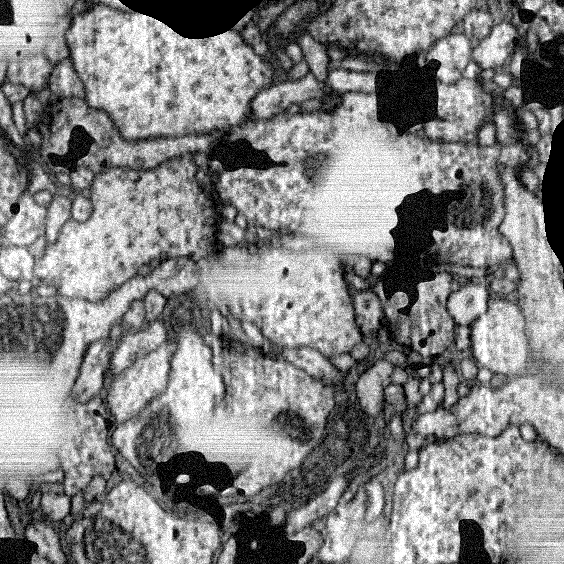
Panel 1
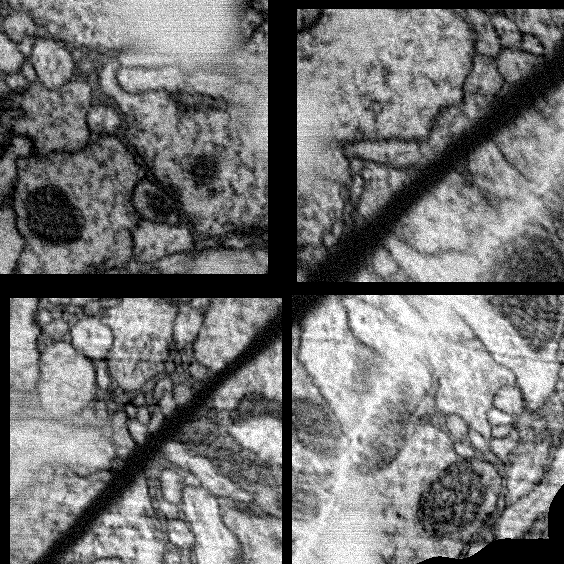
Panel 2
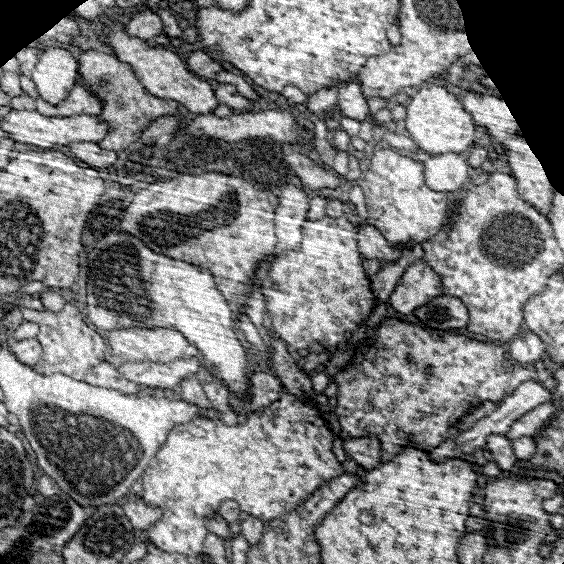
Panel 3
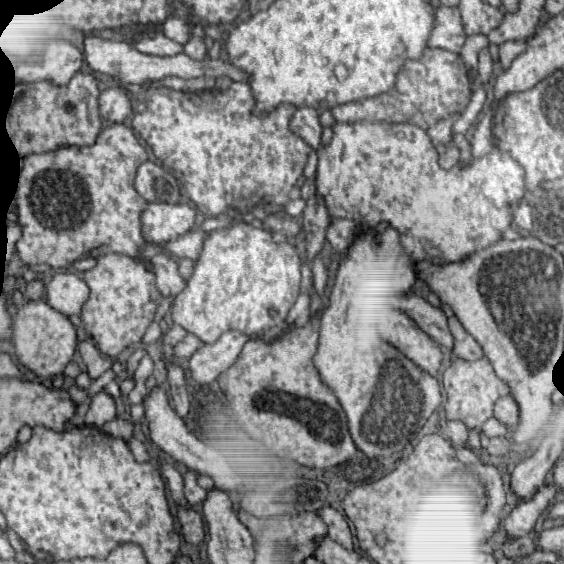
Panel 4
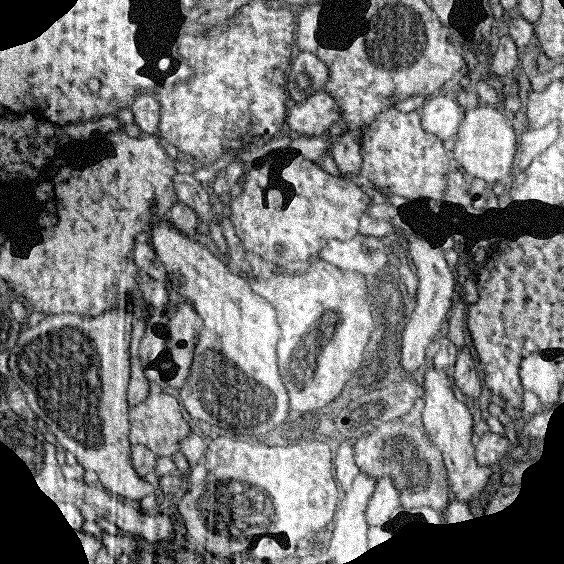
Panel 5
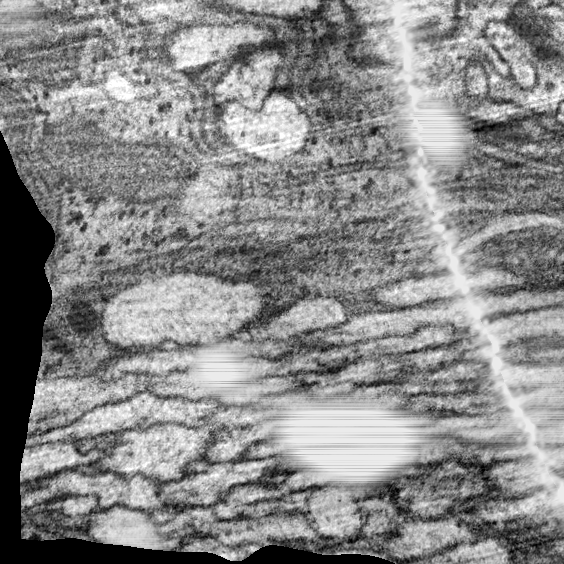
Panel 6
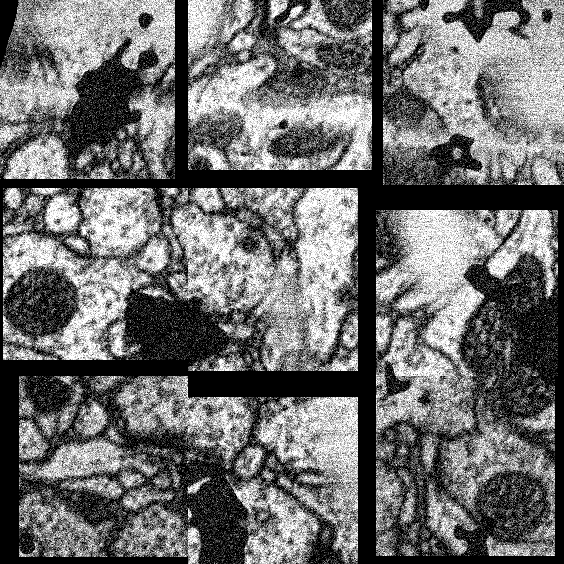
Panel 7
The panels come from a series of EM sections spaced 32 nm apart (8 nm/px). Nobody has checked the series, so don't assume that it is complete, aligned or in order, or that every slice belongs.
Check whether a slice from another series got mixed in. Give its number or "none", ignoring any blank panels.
6

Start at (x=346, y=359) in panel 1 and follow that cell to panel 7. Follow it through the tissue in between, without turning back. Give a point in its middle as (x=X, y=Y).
(x=156, y=128)

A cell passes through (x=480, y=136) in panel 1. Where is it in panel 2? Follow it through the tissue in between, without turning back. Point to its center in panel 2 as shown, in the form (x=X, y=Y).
(x=0, y=175)

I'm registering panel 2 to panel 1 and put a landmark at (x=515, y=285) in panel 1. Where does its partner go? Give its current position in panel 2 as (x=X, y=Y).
(x=44, y=327)

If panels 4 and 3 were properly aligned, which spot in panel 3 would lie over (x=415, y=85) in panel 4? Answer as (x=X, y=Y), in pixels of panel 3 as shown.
(x=301, y=550)

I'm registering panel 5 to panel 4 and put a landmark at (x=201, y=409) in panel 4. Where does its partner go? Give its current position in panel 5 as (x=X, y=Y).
(x=394, y=289)

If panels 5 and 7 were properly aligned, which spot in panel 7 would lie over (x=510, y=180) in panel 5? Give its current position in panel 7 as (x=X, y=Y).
(x=43, y=126)

